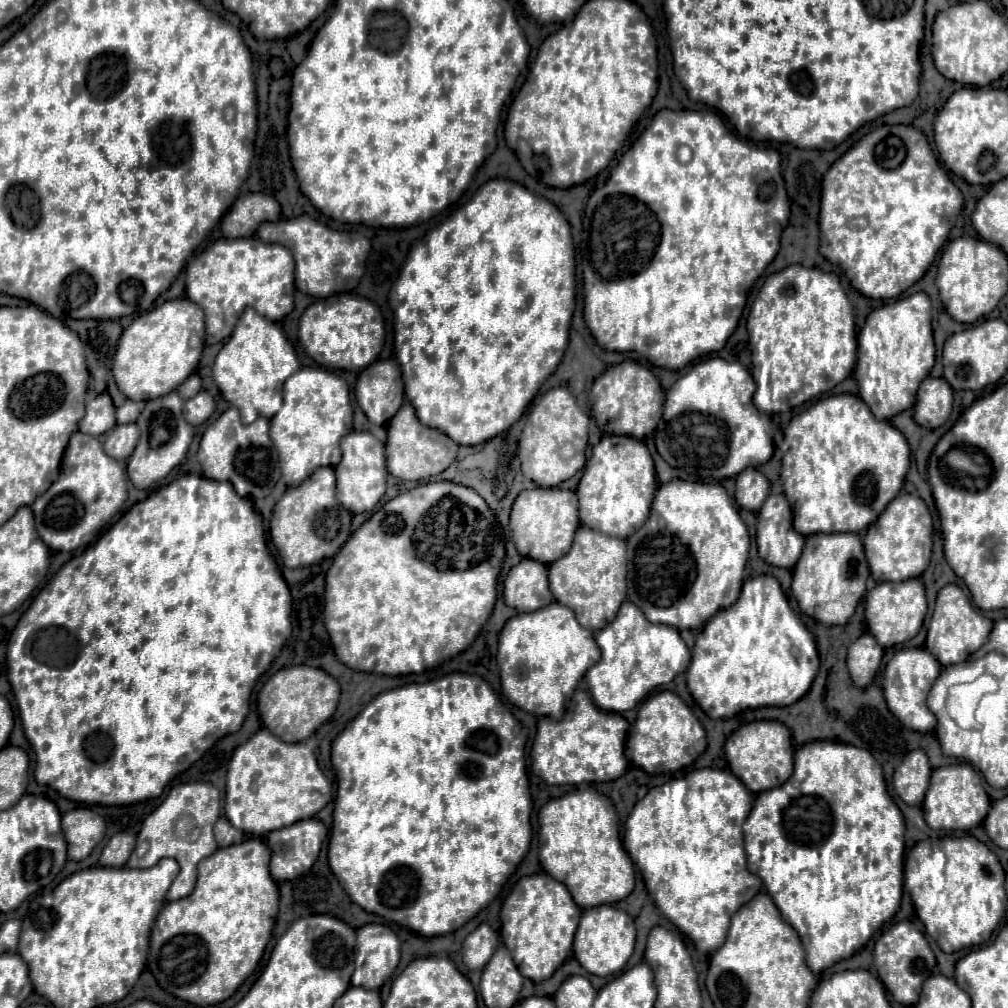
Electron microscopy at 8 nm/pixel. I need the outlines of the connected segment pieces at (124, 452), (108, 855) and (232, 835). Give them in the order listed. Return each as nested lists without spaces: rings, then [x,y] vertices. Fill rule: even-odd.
[[[117,424],[111,432],[107,432],[103,448],[107,456],[115,460],[127,460],[133,448],[137,446],[137,440],[139,440],[137,424]]]
[[[117,832],[115,836],[111,836],[107,846],[103,848],[99,864],[121,868],[127,864],[133,848],[135,848],[135,836],[129,832]]]
[[[219,818],[217,824],[215,824],[215,838],[217,838],[217,844],[219,848],[225,848],[229,844],[239,844],[243,840],[243,832],[233,828],[233,824],[229,824],[227,818]]]

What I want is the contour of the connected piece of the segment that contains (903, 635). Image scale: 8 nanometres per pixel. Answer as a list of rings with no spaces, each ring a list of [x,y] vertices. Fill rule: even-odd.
[[[909,578],[899,584],[881,582],[873,590],[869,590],[865,598],[865,618],[869,632],[883,648],[891,648],[895,644],[911,640],[923,626],[925,614],[927,614],[927,600],[925,600],[923,582],[919,578]]]

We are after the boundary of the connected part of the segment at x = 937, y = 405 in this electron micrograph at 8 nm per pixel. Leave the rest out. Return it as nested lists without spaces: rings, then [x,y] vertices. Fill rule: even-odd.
[[[927,376],[917,392],[913,418],[919,426],[939,428],[951,416],[951,404],[953,404],[951,386],[943,378]]]

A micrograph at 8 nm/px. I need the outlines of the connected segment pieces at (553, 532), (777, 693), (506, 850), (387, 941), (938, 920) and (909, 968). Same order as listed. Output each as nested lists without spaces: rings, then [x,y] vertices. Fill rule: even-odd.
[[[533,488],[523,490],[511,508],[511,540],[525,558],[551,564],[569,552],[573,544],[573,534],[579,528],[577,514],[577,496],[573,490],[561,488]]]
[[[761,574],[745,580],[739,600],[733,606],[717,612],[697,636],[691,666],[687,670],[687,688],[709,718],[731,718],[749,708],[789,706],[797,702],[811,688],[817,668],[819,654],[815,638],[793,614],[777,578]]]
[[[451,672],[429,682],[407,684],[401,688],[381,692],[333,740],[331,764],[337,772],[337,798],[333,808],[333,828],[329,840],[329,866],[337,876],[339,884],[343,886],[343,890],[349,894],[349,898],[355,904],[359,904],[367,912],[373,912],[395,924],[403,924],[405,928],[431,938],[459,930],[467,920],[471,920],[481,908],[485,908],[499,894],[507,878],[525,858],[531,844],[531,796],[529,796],[529,780],[525,774],[527,732],[523,730],[523,726],[519,726],[519,722],[509,710],[505,710],[505,742],[501,736],[503,732],[501,726],[503,726],[503,704],[493,692],[493,688],[481,676]],[[519,732],[521,732],[521,760],[517,746]]]
[[[365,924],[357,930],[357,958],[351,976],[353,986],[379,990],[395,972],[401,958],[401,944],[385,924]]]
[[[945,836],[939,840],[921,840],[905,856],[904,889],[911,894],[915,912],[925,924],[927,934],[937,942],[943,952],[957,952],[969,946],[985,944],[993,930],[999,926],[999,920],[1005,914],[1005,872],[997,856],[973,836]]]
[[[909,920],[893,924],[877,938],[873,960],[877,966],[877,974],[883,980],[887,992],[893,996],[895,1002],[901,1002],[905,1006],[917,1004],[925,978],[929,978],[935,972],[935,954],[929,948],[925,936]]]

